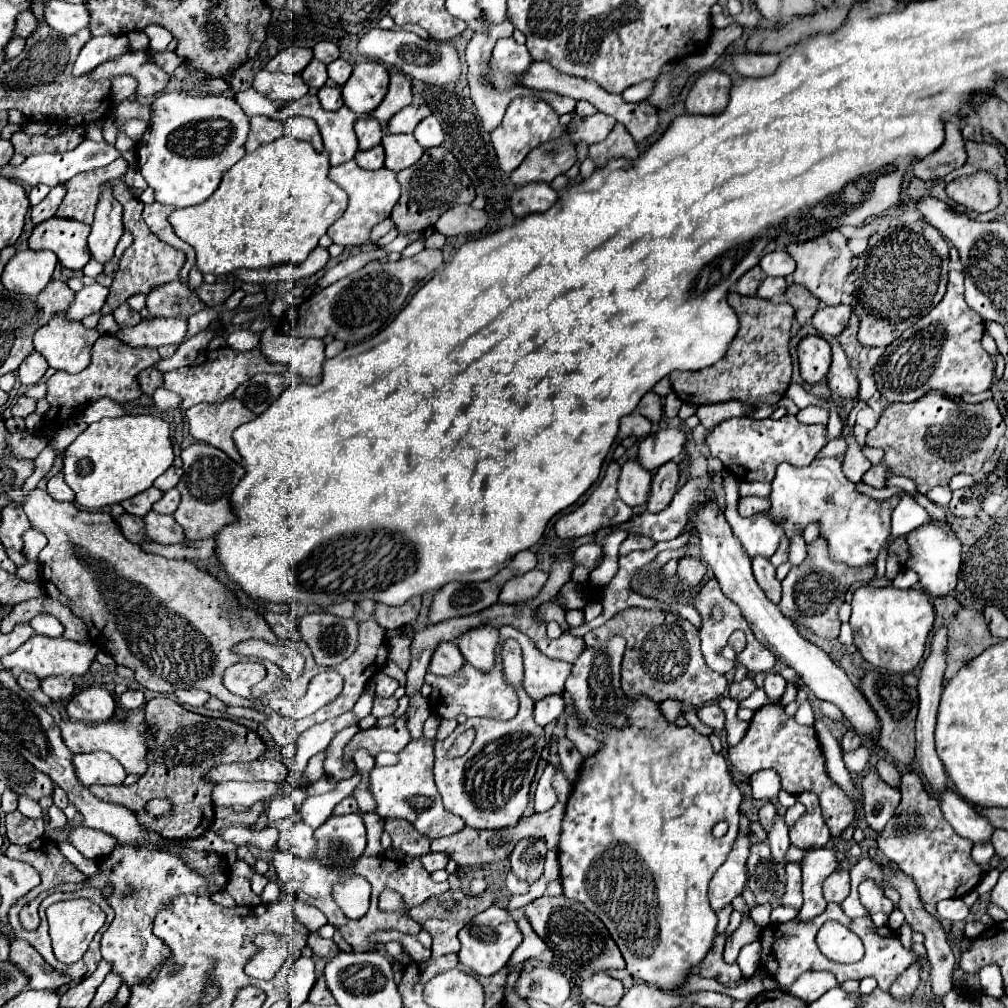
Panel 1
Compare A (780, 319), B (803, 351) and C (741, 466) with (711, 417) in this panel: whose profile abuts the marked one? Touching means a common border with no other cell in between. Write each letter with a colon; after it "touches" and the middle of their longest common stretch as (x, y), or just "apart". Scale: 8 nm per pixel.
A: touches (719, 402)
B: apart
C: touches (725, 420)

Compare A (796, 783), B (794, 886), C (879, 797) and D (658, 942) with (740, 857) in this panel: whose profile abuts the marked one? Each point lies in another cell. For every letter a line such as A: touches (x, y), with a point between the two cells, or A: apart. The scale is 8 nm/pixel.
A: apart
B: apart
C: apart
D: touches (715, 871)

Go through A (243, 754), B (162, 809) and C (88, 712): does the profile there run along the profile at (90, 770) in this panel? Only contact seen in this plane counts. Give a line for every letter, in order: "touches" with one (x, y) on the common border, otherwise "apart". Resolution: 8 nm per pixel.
A: touches (105, 784)
B: apart
C: apart

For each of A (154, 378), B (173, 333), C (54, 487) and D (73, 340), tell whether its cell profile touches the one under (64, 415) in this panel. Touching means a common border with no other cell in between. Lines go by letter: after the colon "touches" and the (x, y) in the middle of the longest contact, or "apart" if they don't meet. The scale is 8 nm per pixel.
A: touches (138, 381)
B: touches (132, 346)
C: apart
D: touches (86, 366)

